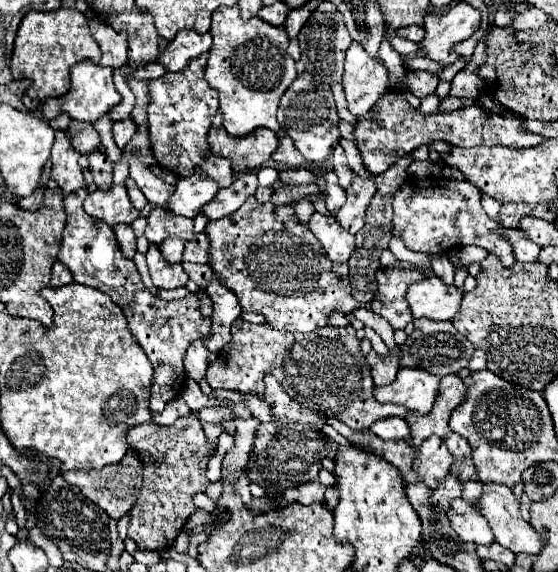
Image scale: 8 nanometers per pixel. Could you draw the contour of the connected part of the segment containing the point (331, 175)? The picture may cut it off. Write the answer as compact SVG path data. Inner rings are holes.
M333 169L327 171L323 179L327 181L327 209L337 213L341 209L341 205L345 203L345 189L337 183L337 175Z

